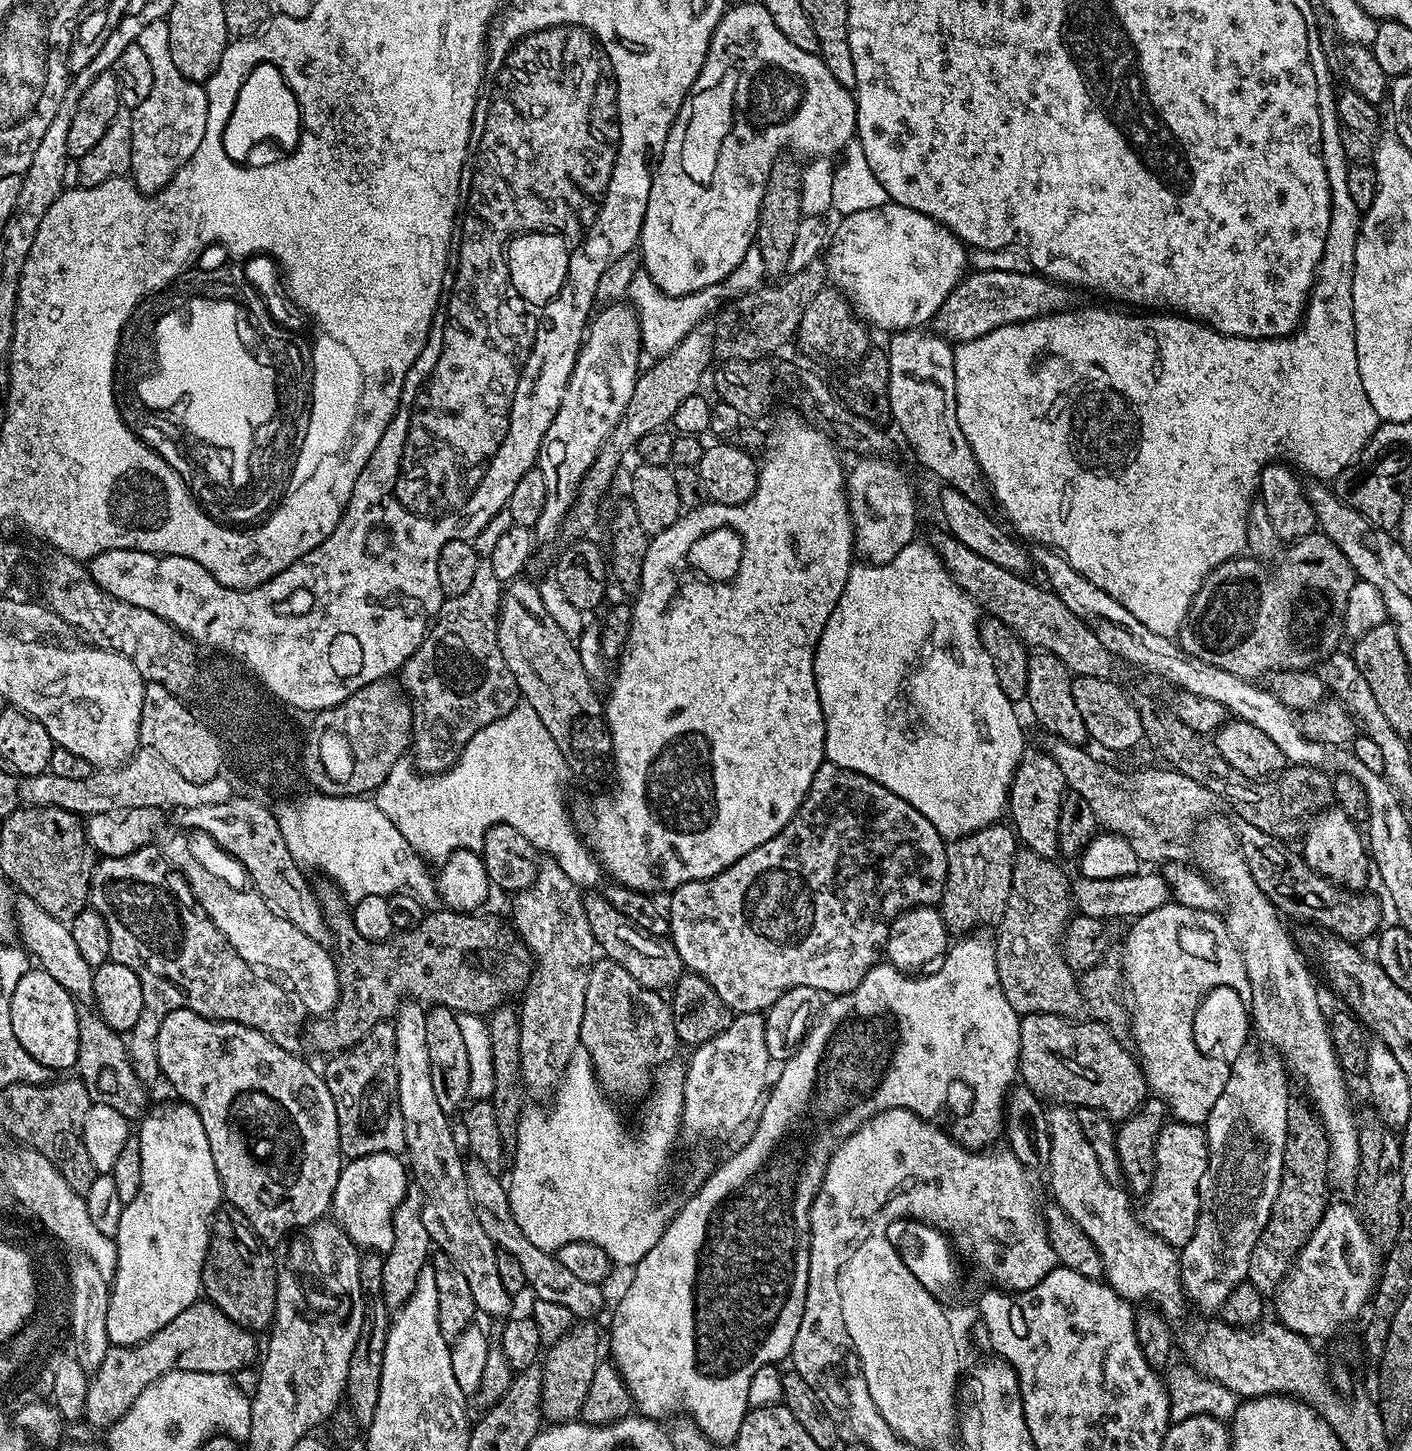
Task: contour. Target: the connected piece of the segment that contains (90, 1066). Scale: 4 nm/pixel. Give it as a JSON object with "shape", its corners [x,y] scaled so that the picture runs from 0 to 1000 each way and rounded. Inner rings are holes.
{"shape":[[[55,691],[54,698],[55,699],[55,729],[53,738],[56,744],[61,748],[65,760],[84,765],[84,768],[86,768],[91,773],[98,773],[106,763],[106,751],[95,740],[89,715],[81,711],[69,700],[67,694],[62,691]]]}

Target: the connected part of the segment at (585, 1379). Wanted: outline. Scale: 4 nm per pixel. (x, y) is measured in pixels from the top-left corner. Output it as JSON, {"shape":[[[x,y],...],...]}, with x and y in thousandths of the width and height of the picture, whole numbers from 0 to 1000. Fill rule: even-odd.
{"shape":[[[419,911],[406,912],[400,921],[390,927],[385,932],[382,943],[384,947],[382,968],[386,979],[405,980],[410,977],[412,966],[415,966],[415,960],[418,958],[418,952],[421,952],[421,944],[426,939],[425,921],[422,919]]]}

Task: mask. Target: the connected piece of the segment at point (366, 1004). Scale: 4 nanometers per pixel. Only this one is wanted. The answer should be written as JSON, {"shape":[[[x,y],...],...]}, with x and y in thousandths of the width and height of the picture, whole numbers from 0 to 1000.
{"shape":[[[227,605],[222,609],[222,614],[224,621],[229,629],[229,635],[232,636],[241,677],[241,687],[237,696],[232,700],[222,702],[217,708],[217,719],[219,717],[227,725],[237,726],[250,722],[254,717],[259,715],[259,713],[262,713],[262,710],[265,710],[265,707],[277,704],[285,690],[289,687],[301,693],[317,695],[324,699],[333,698],[341,702],[356,694],[360,690],[358,688],[367,686],[375,679],[375,673],[363,662],[360,653],[363,648],[365,649],[365,644],[362,639],[359,636],[356,637],[351,631],[310,626],[306,627],[310,627],[309,629],[304,628],[296,638],[284,640],[274,648],[267,649],[260,648],[251,640],[249,626],[239,610],[232,605]]]}

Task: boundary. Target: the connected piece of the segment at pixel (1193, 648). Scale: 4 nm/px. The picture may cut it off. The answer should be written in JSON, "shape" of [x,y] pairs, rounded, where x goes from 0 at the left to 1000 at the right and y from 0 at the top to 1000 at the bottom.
{"shape":[[[934,365],[928,367],[927,369],[923,369],[921,372],[917,373],[913,378],[915,378],[912,381],[910,380],[906,384],[906,386],[907,385],[907,389],[902,394],[898,392],[899,389],[896,387],[889,385],[883,382],[879,382],[874,386],[865,387],[854,398],[848,407],[848,409],[846,409],[844,417],[841,421],[841,427],[839,428],[839,432],[835,433],[834,436],[834,443],[841,452],[848,453],[857,459],[861,459],[863,462],[870,462],[871,465],[875,465],[877,467],[880,469],[889,469],[892,467],[890,466],[894,465],[894,463],[900,465],[931,461],[940,452],[943,452],[950,446],[949,438],[953,438],[952,420],[955,418],[956,407],[960,403],[962,399],[960,394],[958,392],[956,387],[953,387],[953,382],[950,382],[950,379],[948,379],[948,376],[945,376],[945,374],[942,374],[942,371],[939,371],[938,367]]]}

